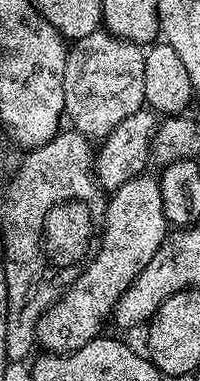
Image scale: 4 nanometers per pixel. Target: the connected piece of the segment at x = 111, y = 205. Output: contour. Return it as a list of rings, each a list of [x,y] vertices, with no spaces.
[[[142,172],[113,190],[106,202],[106,226],[102,228],[100,248],[87,261],[70,288],[55,301],[38,320],[39,346],[46,353],[71,353],[103,332],[102,324],[113,314],[116,303],[124,291],[148,267],[152,255],[168,236],[168,222],[164,216],[164,203],[160,199],[157,176]]]

